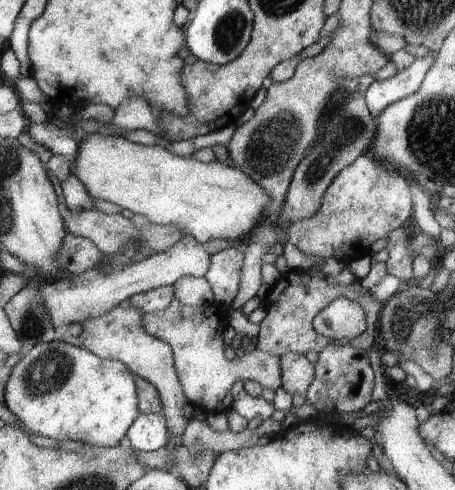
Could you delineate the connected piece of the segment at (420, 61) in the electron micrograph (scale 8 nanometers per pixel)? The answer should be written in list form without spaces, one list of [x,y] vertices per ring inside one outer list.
[[[429,52],[425,58],[417,58],[403,72],[397,72],[395,76],[387,78],[383,82],[373,82],[363,94],[369,112],[375,118],[379,118],[379,114],[387,106],[391,106],[391,104],[411,96],[413,92],[417,92],[417,88],[423,84],[427,70],[433,66],[433,60],[435,60],[435,54]]]

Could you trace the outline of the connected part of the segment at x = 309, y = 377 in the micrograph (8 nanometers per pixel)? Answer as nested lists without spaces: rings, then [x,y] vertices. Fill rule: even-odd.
[[[289,352],[279,358],[281,362],[281,388],[291,396],[307,396],[307,388],[313,382],[313,366],[299,354]]]

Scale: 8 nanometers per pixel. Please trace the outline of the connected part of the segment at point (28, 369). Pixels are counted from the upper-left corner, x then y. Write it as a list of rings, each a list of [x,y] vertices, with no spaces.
[[[49,342],[49,344],[35,344],[13,368],[9,380],[5,382],[5,404],[11,410],[17,426],[23,432],[31,432],[41,438],[57,440],[77,440],[85,446],[99,446],[99,448],[115,448],[119,440],[127,434],[131,424],[135,422],[137,410],[135,404],[135,386],[133,376],[125,368],[123,362],[113,360],[99,360],[99,356],[89,354],[83,346],[75,348],[65,342]]]

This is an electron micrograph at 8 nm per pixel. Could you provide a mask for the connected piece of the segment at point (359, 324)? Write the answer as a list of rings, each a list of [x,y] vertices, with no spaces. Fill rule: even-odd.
[[[335,298],[329,302],[327,310],[319,314],[319,322],[315,322],[315,330],[323,334],[329,342],[351,342],[357,340],[365,328],[367,318],[365,310],[359,306],[359,302],[353,302],[349,298]]]

